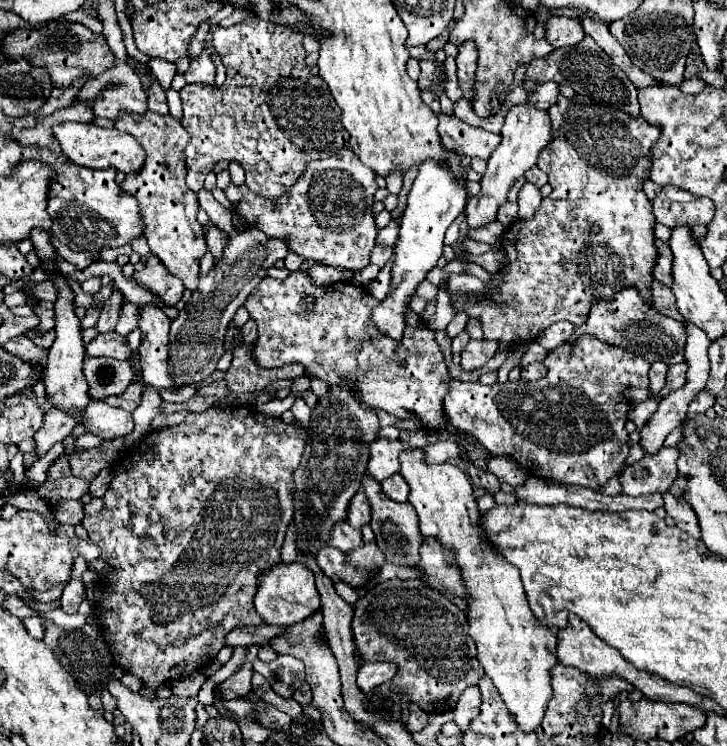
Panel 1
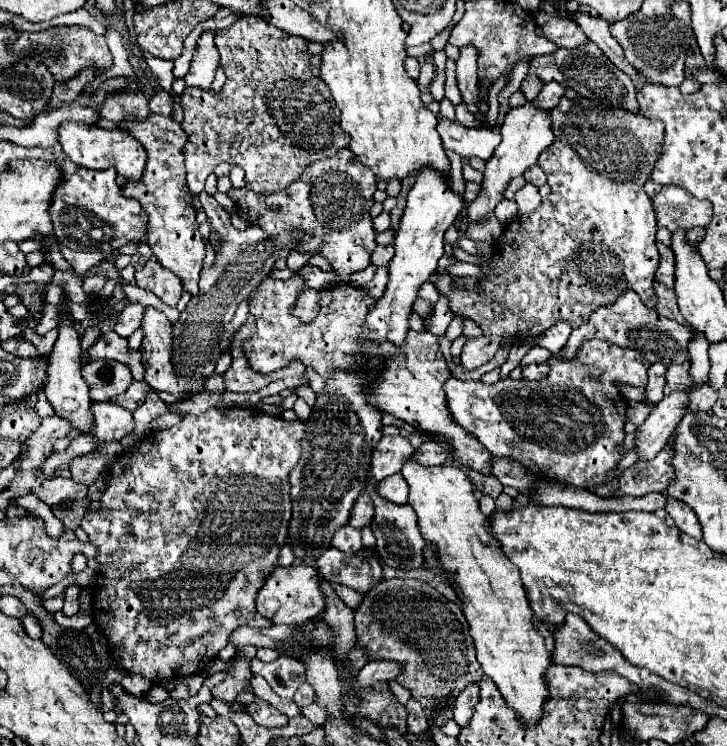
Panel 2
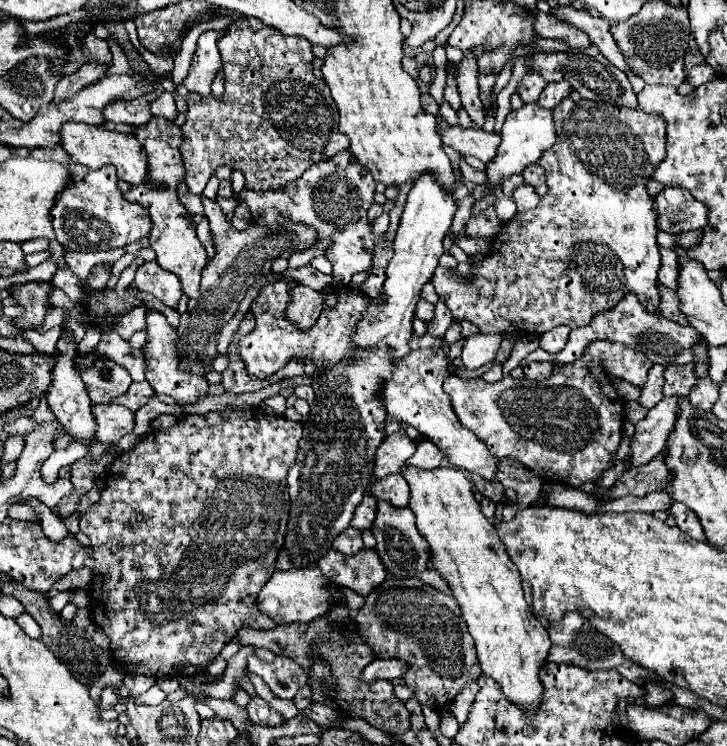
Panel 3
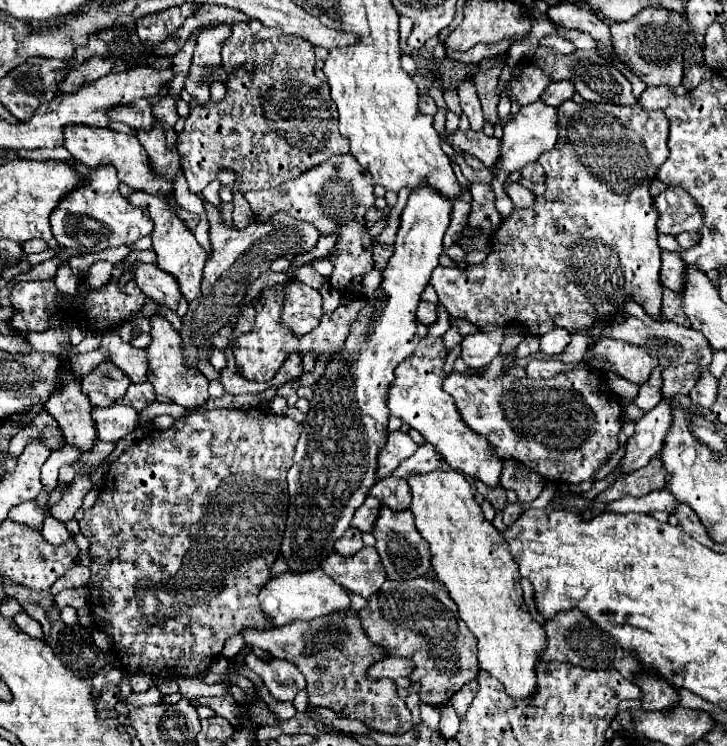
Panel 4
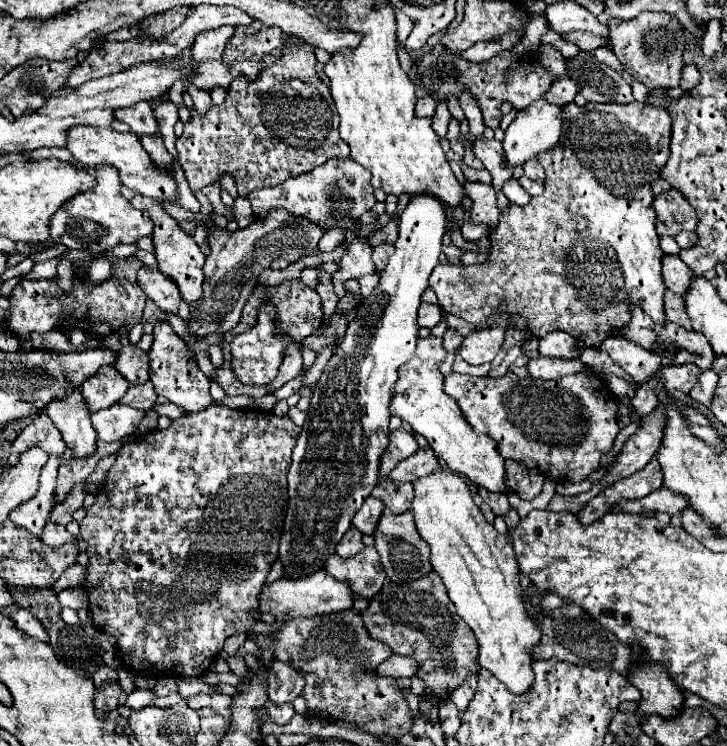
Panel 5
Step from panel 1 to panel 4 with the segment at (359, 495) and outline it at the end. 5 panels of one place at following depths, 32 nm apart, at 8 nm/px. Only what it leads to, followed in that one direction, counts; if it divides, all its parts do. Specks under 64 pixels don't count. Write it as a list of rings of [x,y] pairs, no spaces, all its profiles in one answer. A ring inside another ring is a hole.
[[[366,496],[366,502],[356,510],[352,526],[362,530],[362,532],[372,532],[378,510],[380,510],[380,500],[376,500],[374,496]]]

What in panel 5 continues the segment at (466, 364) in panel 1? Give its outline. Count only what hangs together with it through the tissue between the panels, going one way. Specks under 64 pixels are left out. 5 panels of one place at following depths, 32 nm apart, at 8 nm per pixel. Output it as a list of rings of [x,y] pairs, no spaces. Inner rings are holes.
[[[500,318],[498,324],[492,328],[470,332],[460,346],[460,356],[472,366],[492,362],[494,356],[500,352],[500,346],[504,342],[506,326],[508,326],[508,320]]]

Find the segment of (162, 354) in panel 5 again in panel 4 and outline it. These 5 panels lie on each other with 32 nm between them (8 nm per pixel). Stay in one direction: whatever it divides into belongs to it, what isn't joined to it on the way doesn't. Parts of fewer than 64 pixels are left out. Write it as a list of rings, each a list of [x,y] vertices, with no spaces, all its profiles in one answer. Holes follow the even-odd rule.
[[[150,316],[150,336],[152,342],[146,346],[148,354],[148,382],[154,386],[156,394],[168,396],[172,402],[184,408],[196,408],[208,400],[208,380],[200,372],[192,372],[184,366],[180,352],[180,334],[170,326],[164,316]]]

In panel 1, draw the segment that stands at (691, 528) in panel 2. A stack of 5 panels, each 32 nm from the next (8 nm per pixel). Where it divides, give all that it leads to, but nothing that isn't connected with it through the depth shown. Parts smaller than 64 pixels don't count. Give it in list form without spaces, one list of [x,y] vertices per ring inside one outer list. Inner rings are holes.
[[[670,492],[662,494],[662,500],[664,500],[664,510],[674,518],[676,526],[678,526],[680,530],[688,532],[692,538],[700,538],[698,520],[696,520],[696,514],[692,512],[692,508],[688,506],[688,502],[676,498],[676,496],[670,494]]]

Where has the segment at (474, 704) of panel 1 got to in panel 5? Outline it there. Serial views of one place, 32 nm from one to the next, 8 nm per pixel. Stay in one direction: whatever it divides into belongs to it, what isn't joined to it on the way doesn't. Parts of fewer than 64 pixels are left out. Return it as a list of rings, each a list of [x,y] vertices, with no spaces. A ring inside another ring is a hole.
[[[472,676],[472,680],[468,680],[468,682],[462,684],[460,688],[456,688],[456,692],[452,692],[450,700],[456,704],[460,716],[466,712],[470,700],[474,698],[474,692],[476,692],[476,676]]]

